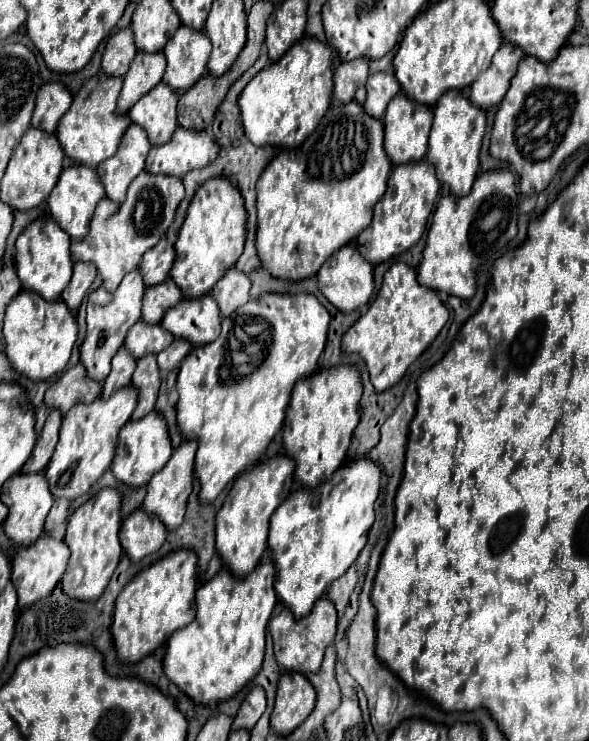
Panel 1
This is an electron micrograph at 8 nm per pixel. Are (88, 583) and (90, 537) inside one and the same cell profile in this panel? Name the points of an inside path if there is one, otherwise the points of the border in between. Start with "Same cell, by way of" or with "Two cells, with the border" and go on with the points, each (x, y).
Same cell, by way of (89, 563)

